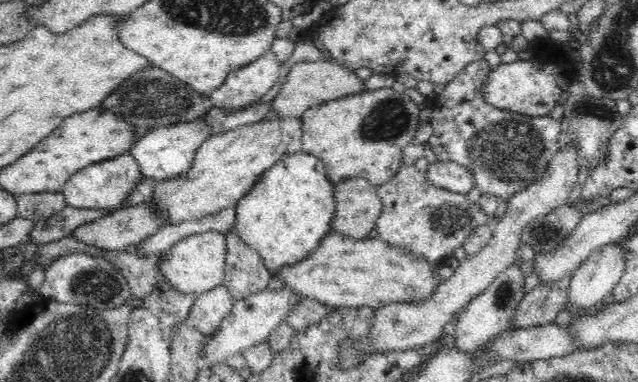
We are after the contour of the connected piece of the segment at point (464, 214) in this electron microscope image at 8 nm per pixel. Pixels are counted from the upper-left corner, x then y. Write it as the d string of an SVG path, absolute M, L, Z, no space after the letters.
M402 162L398 174L375 188L382 199L382 214L374 224L379 234L377 238L394 247L402 247L404 251L418 253L431 263L450 256L463 246L476 226L485 224L495 228L499 222L494 214L484 213L480 203L470 202L466 194L438 188L426 181L426 173L414 165Z

